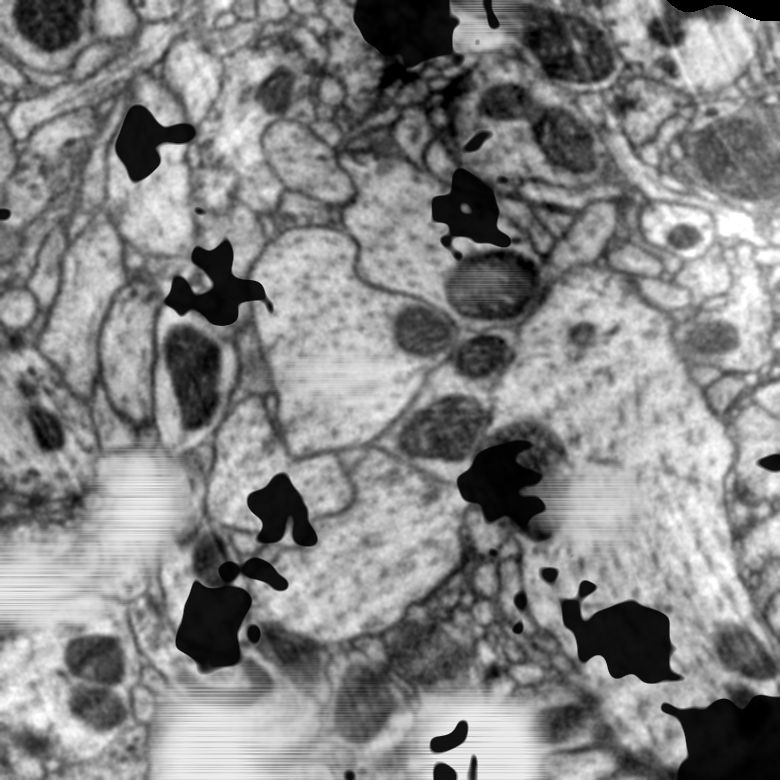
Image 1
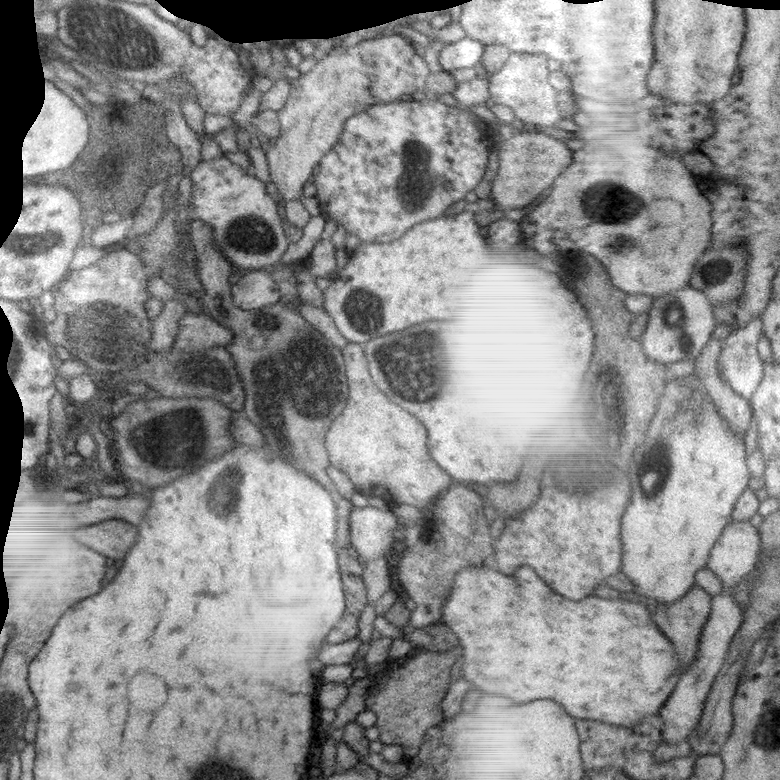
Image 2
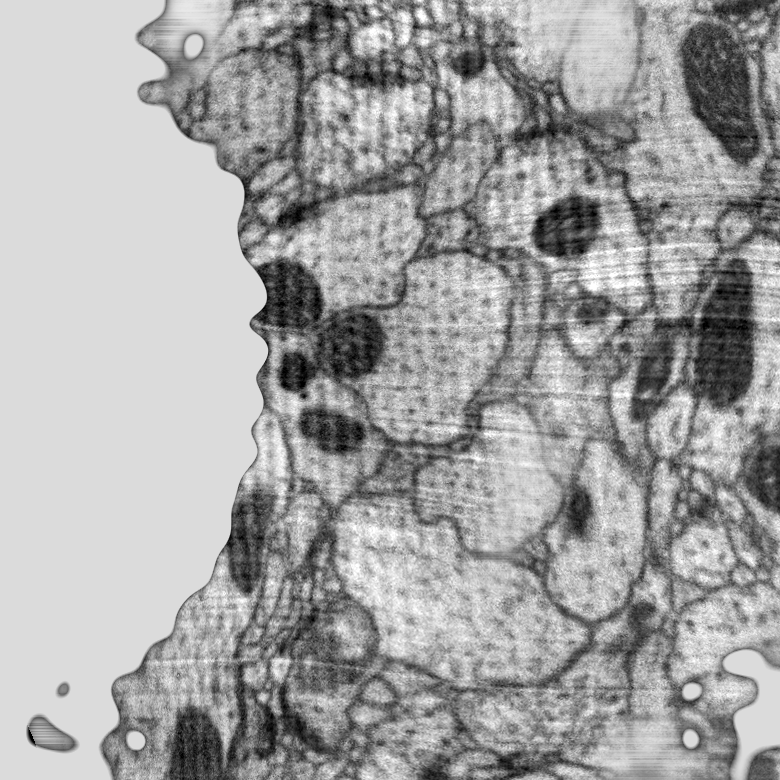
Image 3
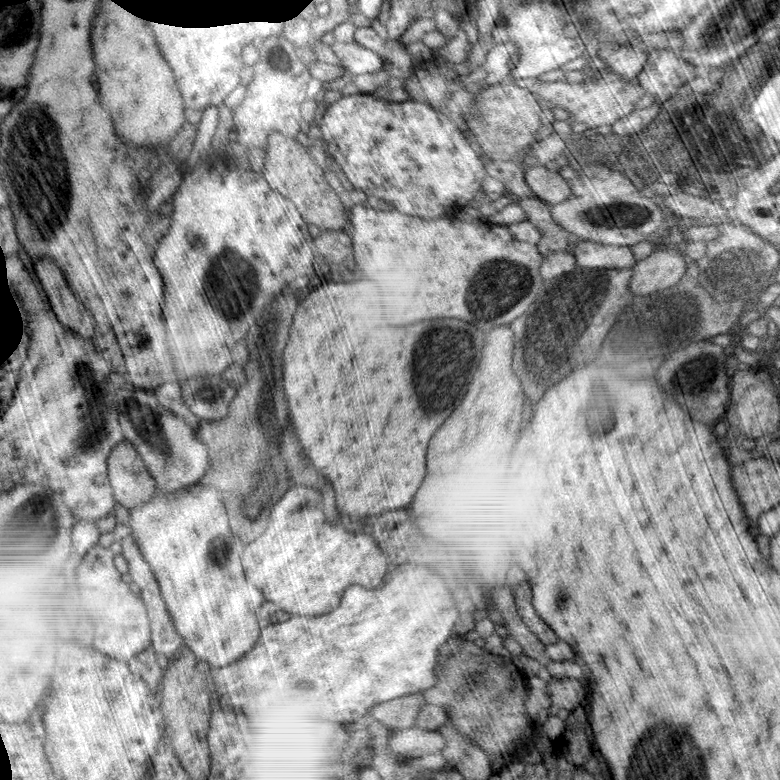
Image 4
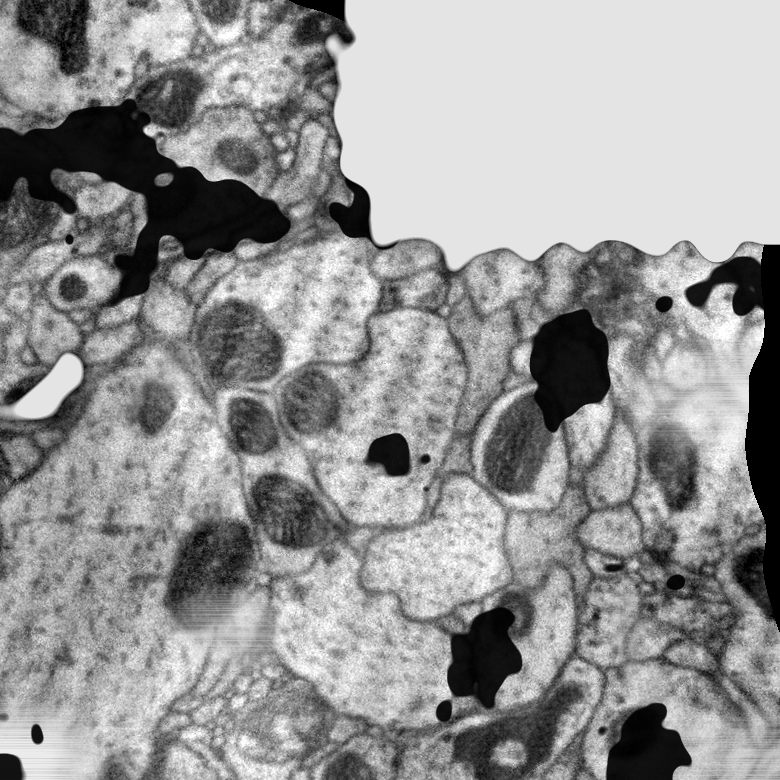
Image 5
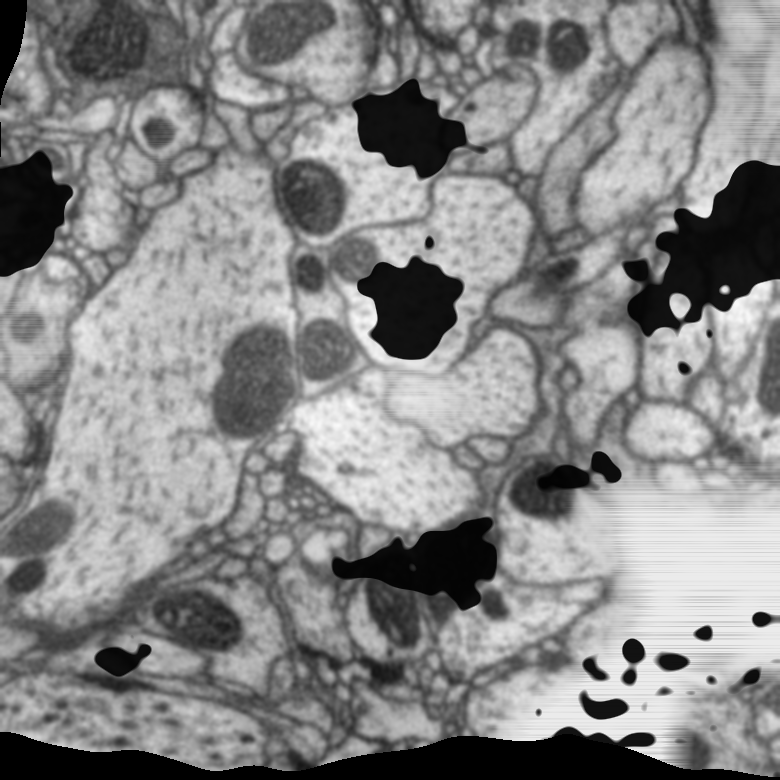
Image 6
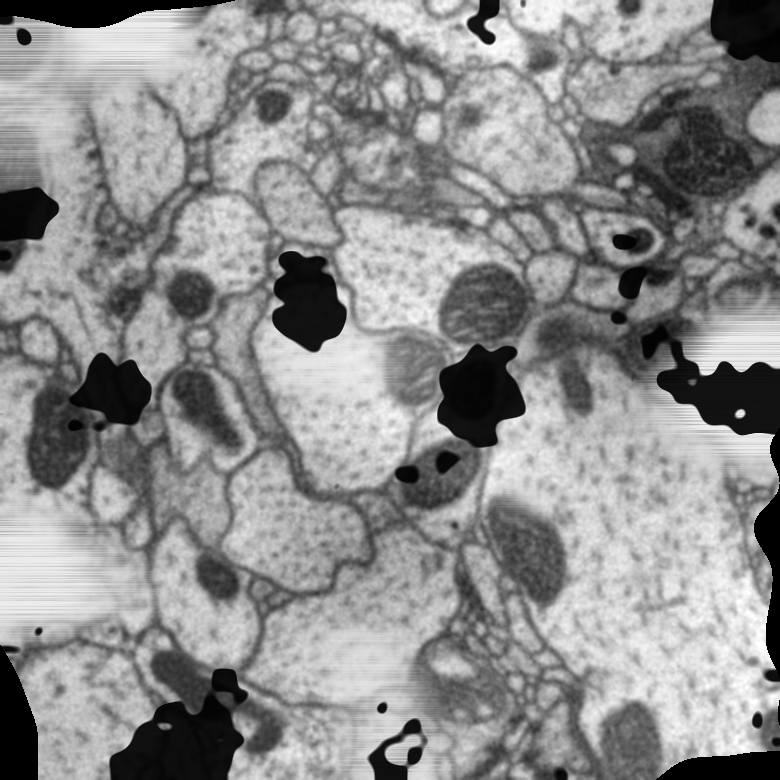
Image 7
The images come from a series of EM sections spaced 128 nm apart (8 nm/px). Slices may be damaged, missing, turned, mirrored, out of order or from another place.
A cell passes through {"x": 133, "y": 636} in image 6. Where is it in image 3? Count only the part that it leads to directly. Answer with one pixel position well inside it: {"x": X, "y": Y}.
{"x": 253, "y": 771}

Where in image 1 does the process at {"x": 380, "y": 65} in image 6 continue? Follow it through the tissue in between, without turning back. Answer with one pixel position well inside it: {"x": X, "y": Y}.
{"x": 438, "y": 161}

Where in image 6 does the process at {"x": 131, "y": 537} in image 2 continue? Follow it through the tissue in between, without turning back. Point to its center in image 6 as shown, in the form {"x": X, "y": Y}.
{"x": 2, "y": 416}

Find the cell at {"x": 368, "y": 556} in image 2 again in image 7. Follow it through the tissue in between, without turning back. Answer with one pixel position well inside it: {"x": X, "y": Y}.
{"x": 483, "y": 575}

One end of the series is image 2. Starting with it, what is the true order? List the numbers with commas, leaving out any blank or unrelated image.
2, 4, 3, 7, 5, 1, 6

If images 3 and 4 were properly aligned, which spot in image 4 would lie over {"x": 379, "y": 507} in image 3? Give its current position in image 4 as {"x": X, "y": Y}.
{"x": 420, "y": 565}

